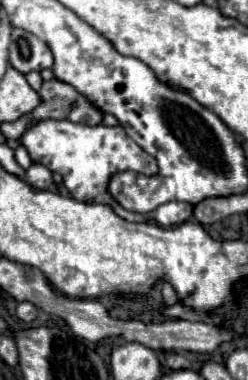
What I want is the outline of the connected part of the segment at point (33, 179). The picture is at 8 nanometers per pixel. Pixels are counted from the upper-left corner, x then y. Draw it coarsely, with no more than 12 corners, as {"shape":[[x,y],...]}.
{"shape":[[32,164],[26,182],[40,190],[52,188],[52,172]]}

